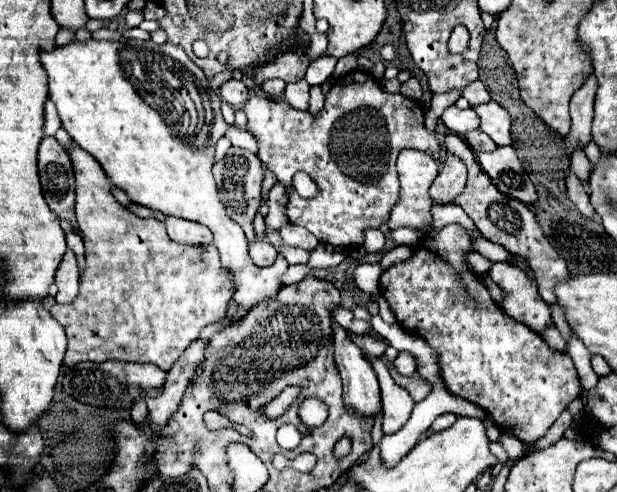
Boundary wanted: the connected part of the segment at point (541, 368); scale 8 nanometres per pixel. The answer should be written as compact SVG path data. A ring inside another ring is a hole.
M461 224L443 226L435 234L423 234L423 240L409 260L387 268L381 274L379 288L397 316L397 324L405 332L421 336L437 352L447 390L485 408L503 432L517 436L525 444L533 444L545 436L569 402L579 398L583 388L577 372L573 374L573 360L567 354L553 352L537 332L507 316L493 302L483 280L467 264L469 252L475 252L469 232Z

